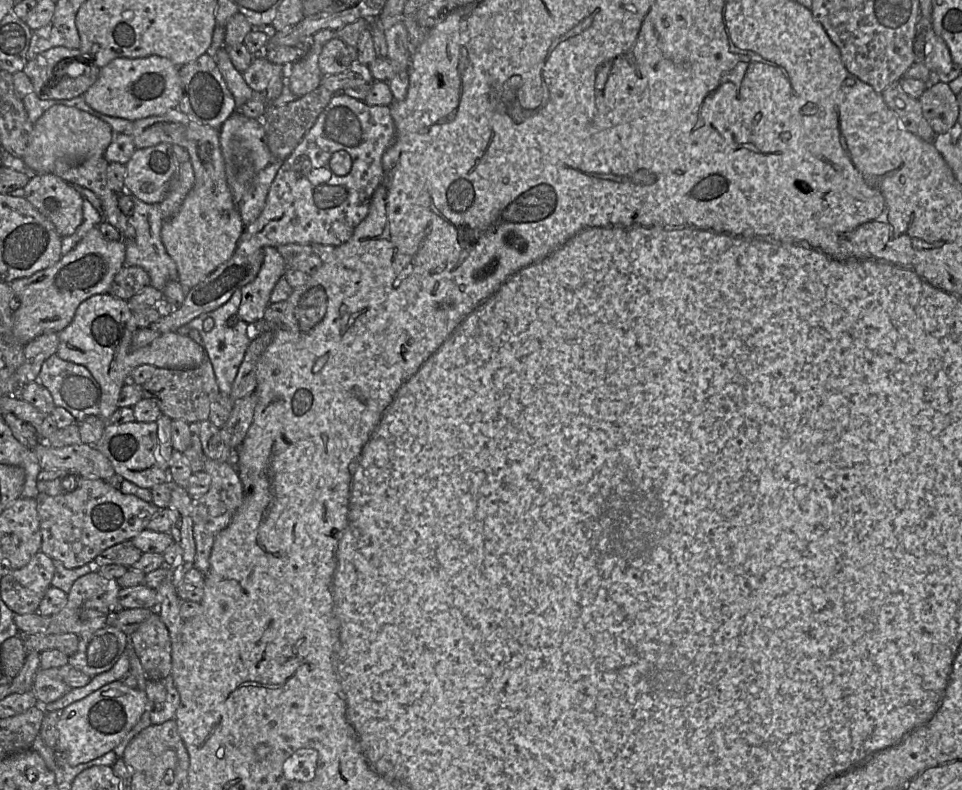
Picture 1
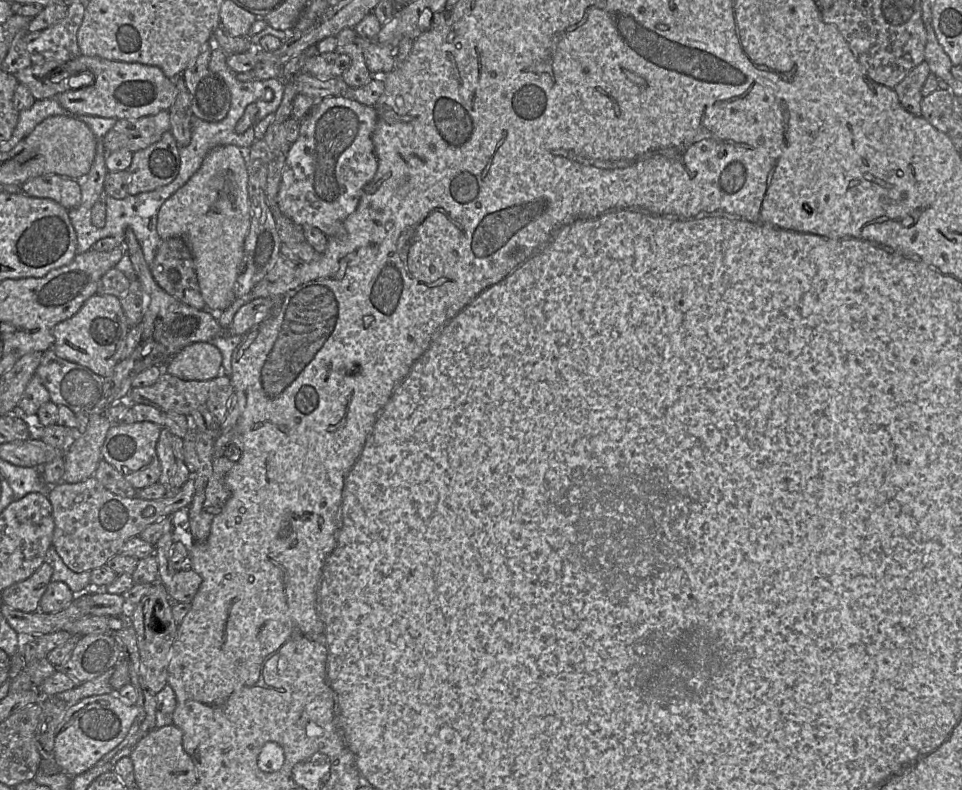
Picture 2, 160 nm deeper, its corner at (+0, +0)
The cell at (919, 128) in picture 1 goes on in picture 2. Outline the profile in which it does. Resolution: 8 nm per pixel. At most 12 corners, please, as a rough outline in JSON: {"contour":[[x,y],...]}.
{"contour":[[924,60],[894,88],[901,105],[921,116],[921,90],[930,72]]}

